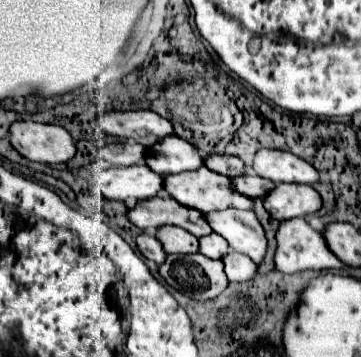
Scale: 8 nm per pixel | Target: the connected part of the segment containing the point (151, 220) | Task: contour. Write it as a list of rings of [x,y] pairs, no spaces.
[[[156,195],[152,199],[138,201],[134,207],[128,209],[128,219],[132,225],[140,229],[176,225],[190,231],[196,237],[204,237],[212,233],[210,225],[204,221],[204,215],[200,211],[184,207],[168,195],[164,197]]]

